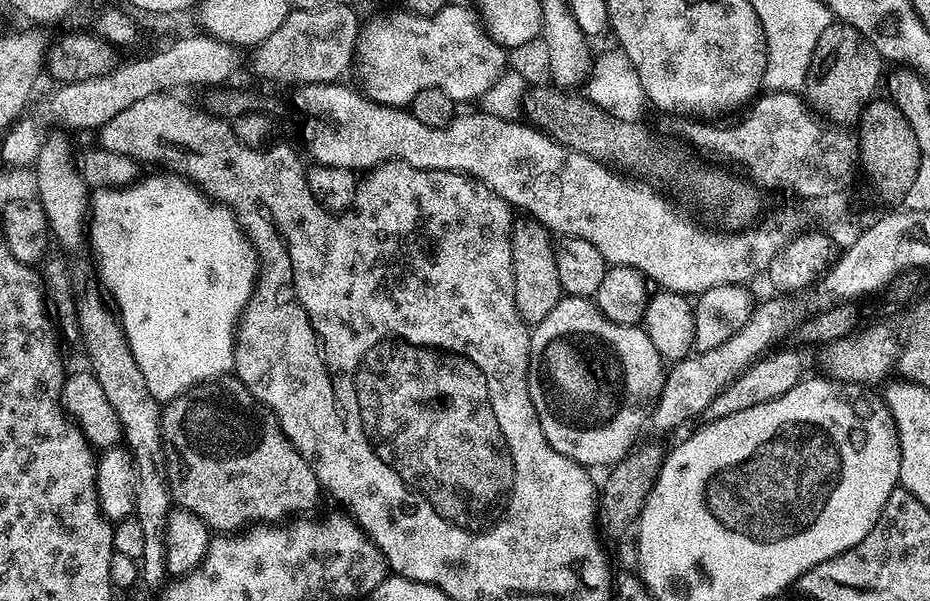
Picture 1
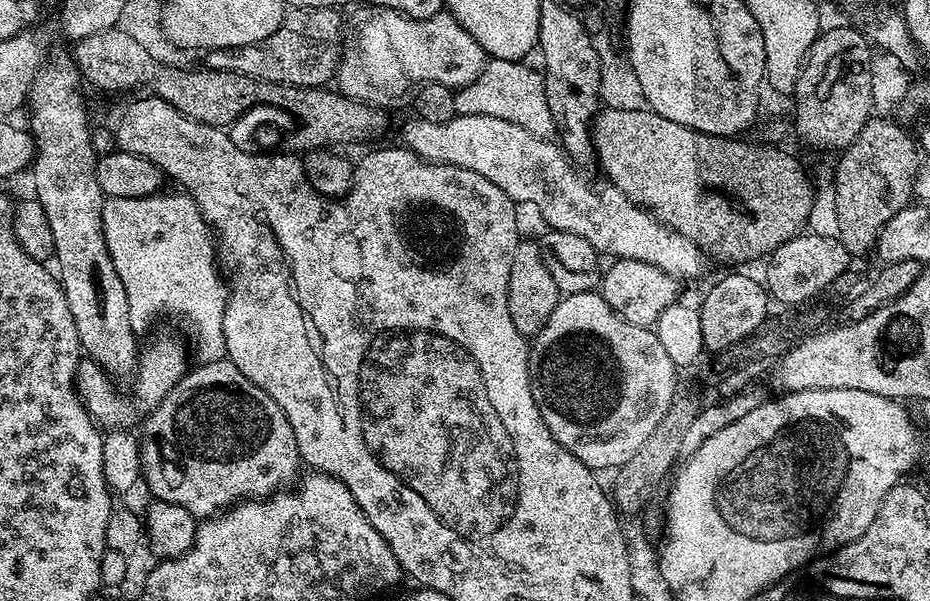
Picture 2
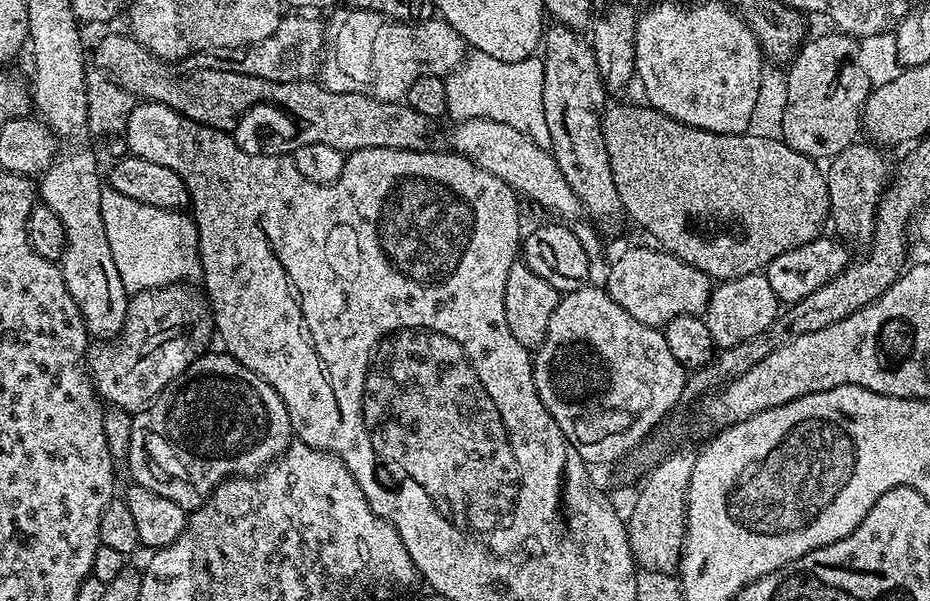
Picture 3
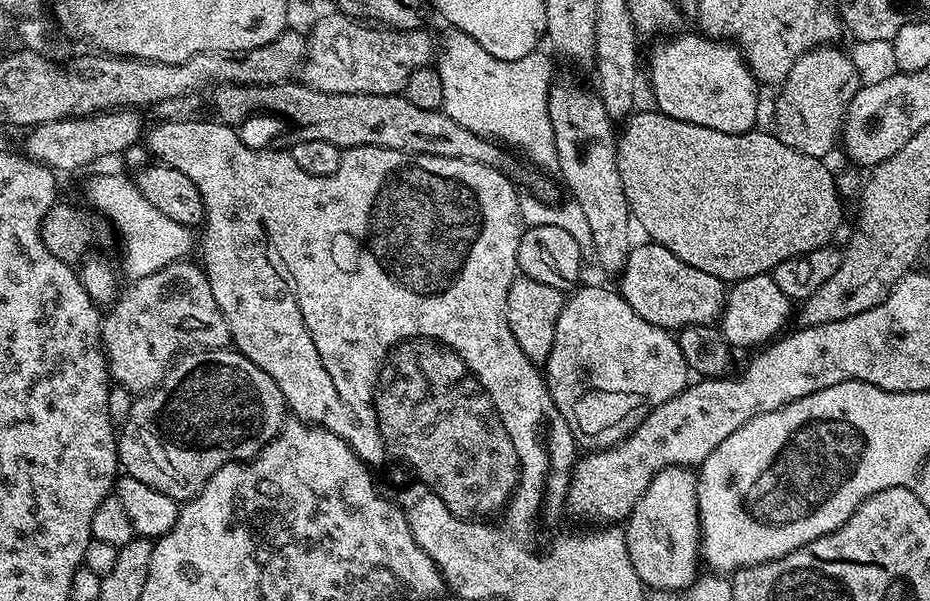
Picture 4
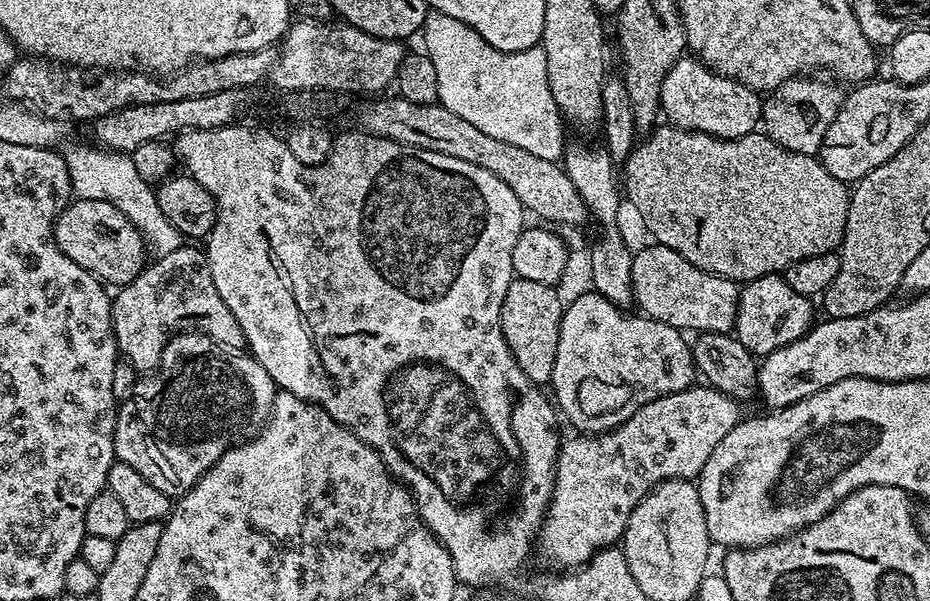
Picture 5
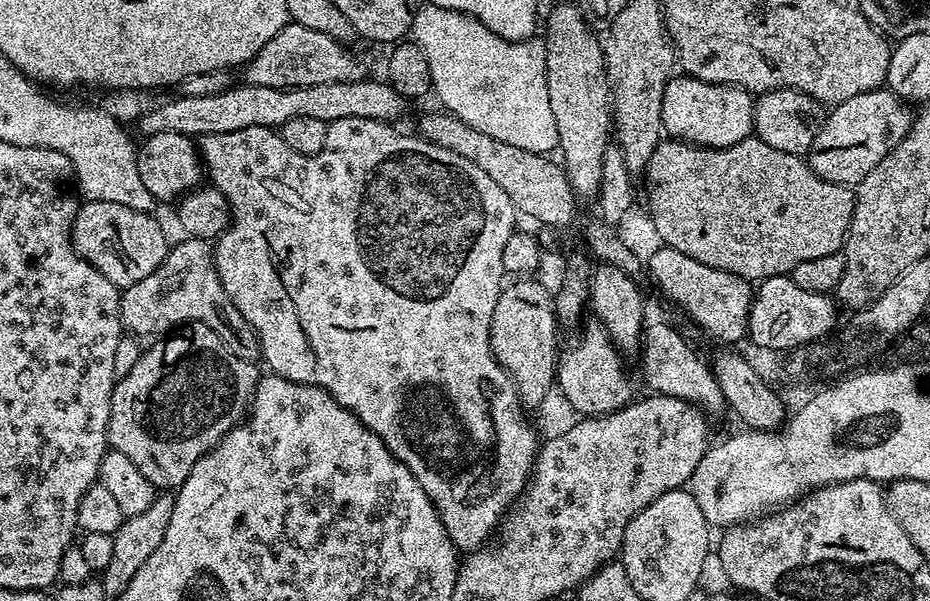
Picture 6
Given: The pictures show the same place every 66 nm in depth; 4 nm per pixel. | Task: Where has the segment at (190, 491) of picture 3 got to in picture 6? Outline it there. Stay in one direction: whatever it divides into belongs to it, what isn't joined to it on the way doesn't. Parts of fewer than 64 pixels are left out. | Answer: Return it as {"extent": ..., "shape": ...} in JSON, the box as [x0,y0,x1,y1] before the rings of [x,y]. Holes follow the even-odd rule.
{"extent":[108,322,261,490],"shape":[[[189,322],[173,331],[171,334],[157,339],[155,342],[143,349],[138,358],[138,362],[134,366],[134,370],[130,370],[130,374],[119,377],[116,385],[112,388],[112,401],[110,402],[110,422],[108,423],[108,443],[111,451],[126,454],[126,458],[130,458],[130,462],[134,462],[134,466],[138,466],[138,470],[142,470],[142,474],[146,474],[146,478],[150,478],[150,482],[158,490],[178,490],[186,482],[186,478],[190,474],[190,470],[194,470],[194,466],[199,460],[209,452],[214,445],[217,444],[230,429],[235,428],[247,417],[250,411],[252,395],[256,392],[256,386],[260,383],[261,373],[256,372],[256,364],[246,361],[240,357],[237,352],[232,351],[228,347],[225,337],[221,336],[215,328],[206,326],[199,322]]]}

